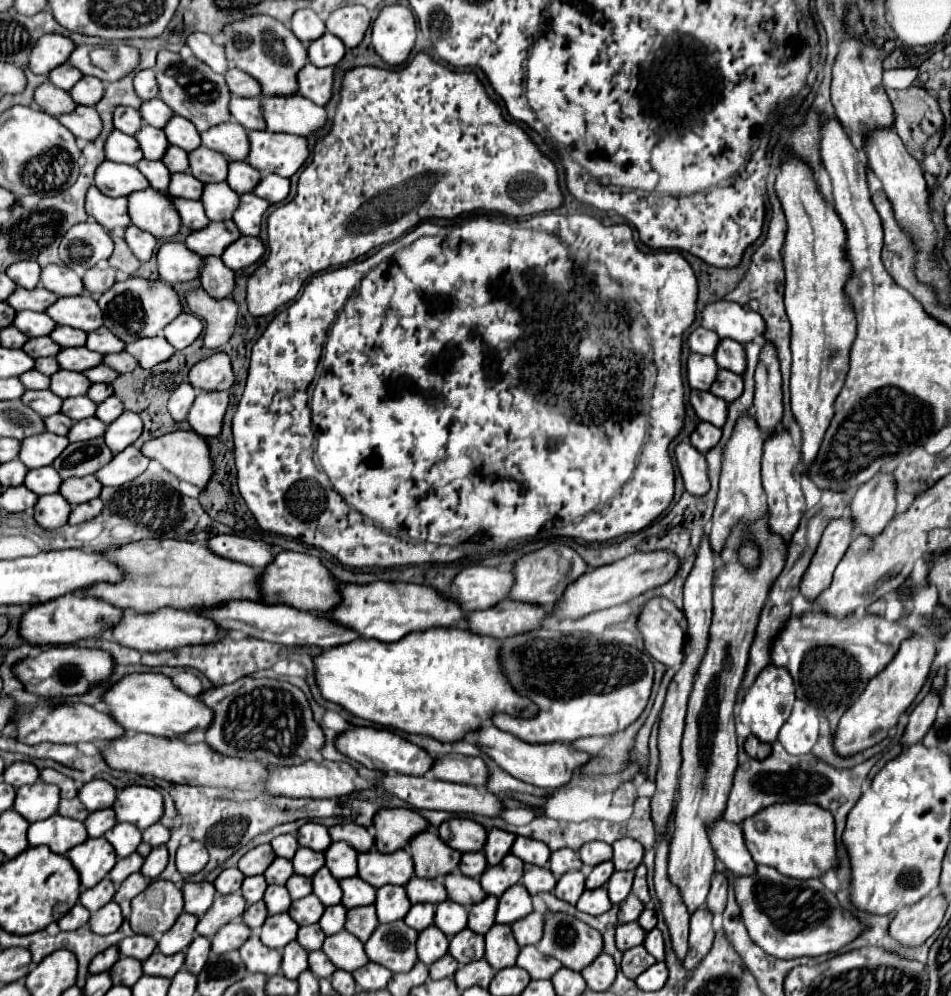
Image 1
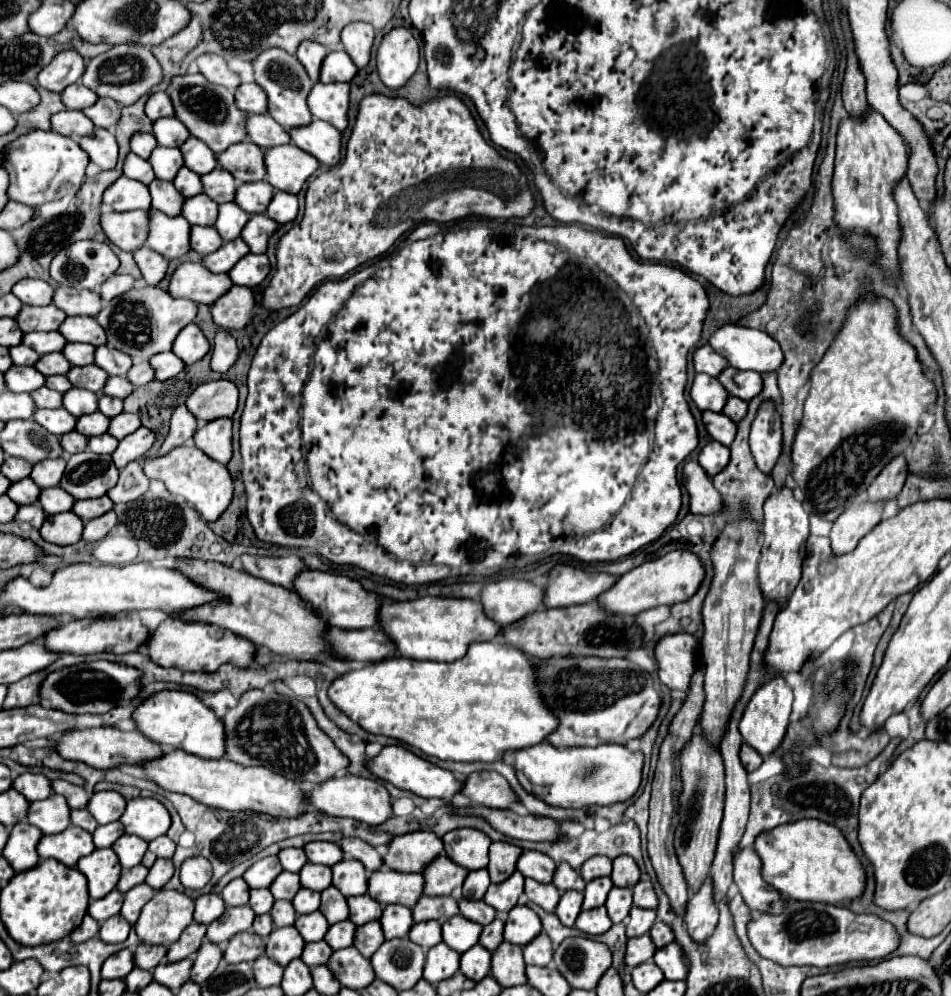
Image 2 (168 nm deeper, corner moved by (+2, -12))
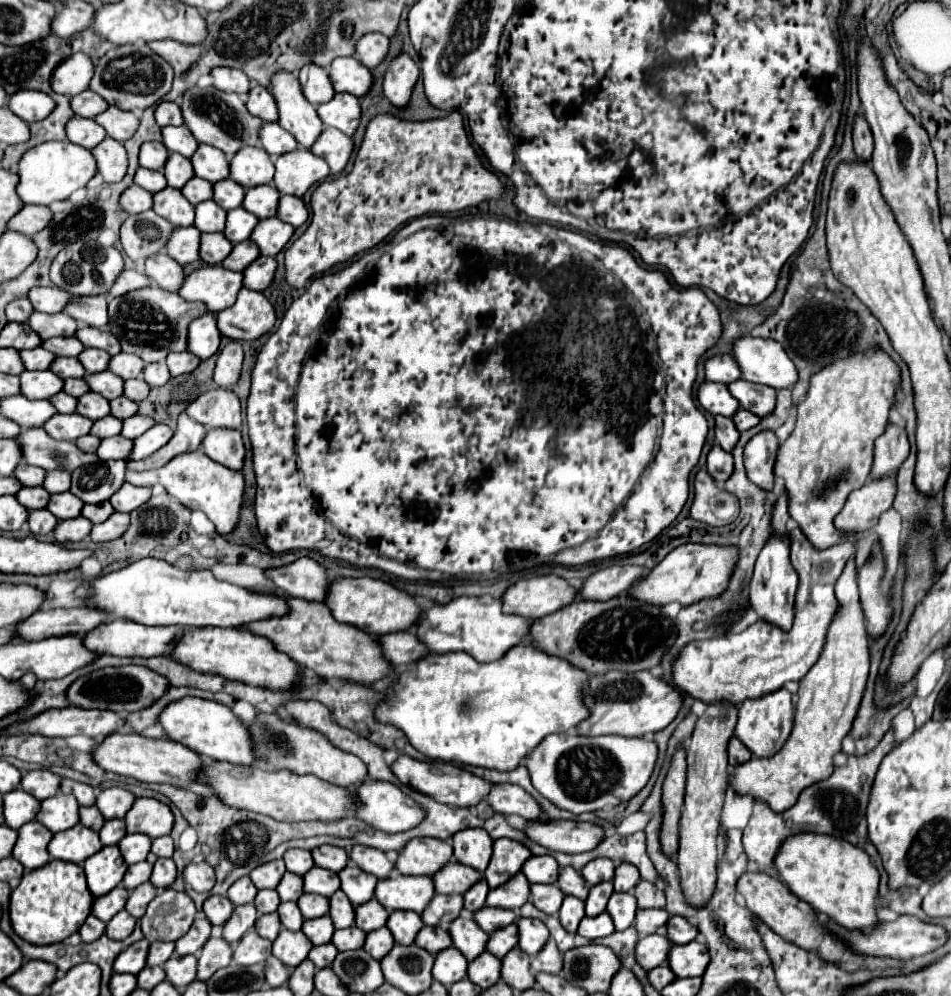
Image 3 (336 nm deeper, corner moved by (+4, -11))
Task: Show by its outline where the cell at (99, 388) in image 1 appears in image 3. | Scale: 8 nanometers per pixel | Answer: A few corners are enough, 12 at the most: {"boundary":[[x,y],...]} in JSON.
{"boundary":[[116,397],[110,401],[110,413],[126,419],[138,411],[138,403]]}

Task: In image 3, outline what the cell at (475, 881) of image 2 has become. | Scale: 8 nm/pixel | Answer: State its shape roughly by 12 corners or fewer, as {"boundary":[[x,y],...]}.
{"boundary":[[478,881],[464,893],[464,907],[478,911],[484,905],[488,883]]}

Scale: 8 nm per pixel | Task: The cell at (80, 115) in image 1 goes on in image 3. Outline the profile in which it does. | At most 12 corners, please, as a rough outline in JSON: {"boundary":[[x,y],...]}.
{"boundary":[[106,137],[92,151],[106,183],[126,175],[128,159],[120,141]]}

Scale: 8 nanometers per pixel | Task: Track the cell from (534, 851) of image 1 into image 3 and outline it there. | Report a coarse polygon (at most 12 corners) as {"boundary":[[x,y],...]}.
{"boundary":[[532,855],[522,865],[530,883],[554,883],[558,863],[552,855]]}

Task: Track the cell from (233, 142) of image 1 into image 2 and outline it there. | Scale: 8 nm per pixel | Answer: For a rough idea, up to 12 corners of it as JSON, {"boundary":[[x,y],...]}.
{"boundary":[[238,142],[218,154],[220,168],[236,182],[266,176],[264,152]]}

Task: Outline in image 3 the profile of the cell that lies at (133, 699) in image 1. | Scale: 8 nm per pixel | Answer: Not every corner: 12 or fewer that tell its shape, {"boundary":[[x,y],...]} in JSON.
{"boundary":[[184,697],[158,723],[208,759],[252,765],[250,733],[222,703]]}

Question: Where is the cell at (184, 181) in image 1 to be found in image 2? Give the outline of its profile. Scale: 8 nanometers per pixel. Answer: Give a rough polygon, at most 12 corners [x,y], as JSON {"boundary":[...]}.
{"boundary":[[206,194],[188,198],[182,216],[194,226],[214,226],[218,204]]}

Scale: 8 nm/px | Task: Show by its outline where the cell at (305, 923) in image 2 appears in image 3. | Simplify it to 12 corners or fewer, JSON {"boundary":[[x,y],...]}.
{"boundary":[[330,917],[306,919],[302,933],[314,943],[330,943]]}

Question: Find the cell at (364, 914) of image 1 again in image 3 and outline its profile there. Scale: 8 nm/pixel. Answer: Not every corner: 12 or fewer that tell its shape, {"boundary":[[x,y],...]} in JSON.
{"boundary":[[386,927],[366,935],[364,951],[382,959],[392,947],[394,937]]}

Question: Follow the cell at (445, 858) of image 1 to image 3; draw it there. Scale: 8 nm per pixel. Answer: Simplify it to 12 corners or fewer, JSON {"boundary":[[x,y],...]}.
{"boundary":[[458,861],[434,873],[436,893],[466,893],[482,873]]}

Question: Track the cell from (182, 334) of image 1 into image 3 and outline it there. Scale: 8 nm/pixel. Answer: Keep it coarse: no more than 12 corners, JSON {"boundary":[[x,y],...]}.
{"boundary":[[214,315],[190,323],[186,351],[208,359],[218,351]]}

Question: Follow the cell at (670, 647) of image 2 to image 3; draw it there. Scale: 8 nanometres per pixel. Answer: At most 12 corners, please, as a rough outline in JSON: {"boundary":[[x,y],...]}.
{"boundary":[[790,529],[800,575],[792,629],[756,621],[690,641],[672,663],[680,691],[742,703],[800,681],[878,533],[816,549]]}

